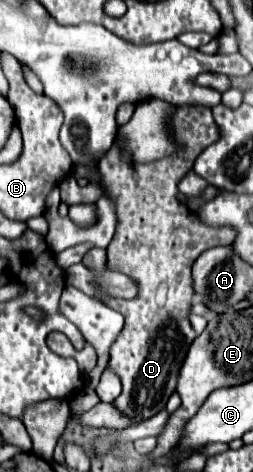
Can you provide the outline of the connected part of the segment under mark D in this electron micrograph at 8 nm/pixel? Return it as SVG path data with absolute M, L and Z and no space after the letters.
M180 106L178 112L172 116L172 132L176 142L180 144L180 150L168 158L150 162L150 164L138 164L132 166L122 160L116 144L104 154L104 158L98 162L100 178L104 184L104 190L112 204L116 204L116 234L108 246L108 268L118 270L126 276L130 276L138 284L138 294L132 300L120 300L120 298L108 298L106 304L114 310L118 310L124 316L124 328L120 332L120 338L112 342L110 348L110 360L106 368L112 368L122 382L122 394L114 400L114 406L124 412L130 418L136 418L138 422L152 418L156 412L164 410L170 394L176 390L178 372L182 366L182 360L188 352L188 346L196 338L188 314L190 314L190 300L194 296L192 288L192 274L190 268L194 260L212 246L228 246L232 244L236 232L232 228L212 228L206 226L190 214L184 204L176 200L178 194L178 182L184 178L188 168L192 168L194 160L198 158L200 150L204 150L208 144L218 140L218 126L212 118L210 108L204 106Z

